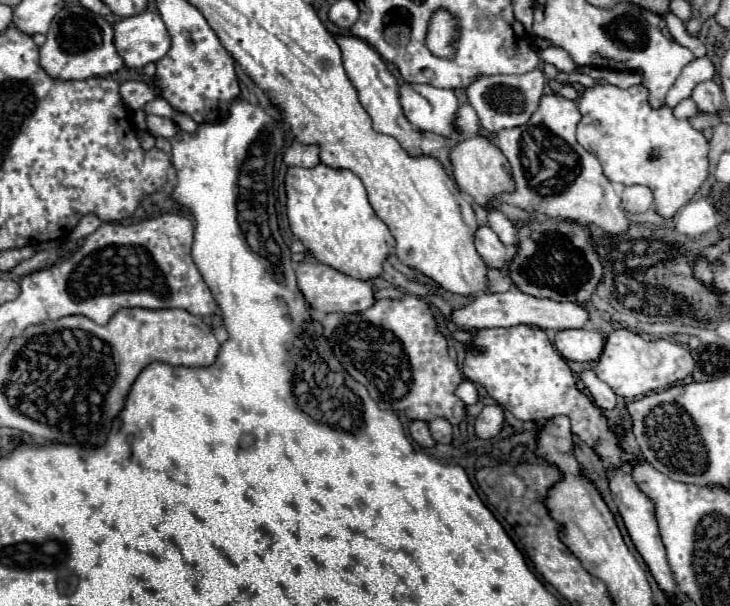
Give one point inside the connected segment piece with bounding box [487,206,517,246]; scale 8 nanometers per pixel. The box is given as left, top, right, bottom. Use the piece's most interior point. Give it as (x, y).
(499, 224)

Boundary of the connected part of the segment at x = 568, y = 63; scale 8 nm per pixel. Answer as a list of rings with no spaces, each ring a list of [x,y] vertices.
[[[551,46],[551,48],[545,48],[545,50],[539,50],[539,56],[541,56],[545,62],[557,66],[559,70],[565,70],[565,72],[577,70],[577,64],[575,64],[575,62],[571,60],[571,56],[569,56],[565,50],[561,50],[561,48]]]

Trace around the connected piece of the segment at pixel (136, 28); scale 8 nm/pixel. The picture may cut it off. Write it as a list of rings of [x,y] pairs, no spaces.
[[[141,12],[113,22],[113,44],[127,68],[143,68],[167,54],[171,38],[157,12]]]

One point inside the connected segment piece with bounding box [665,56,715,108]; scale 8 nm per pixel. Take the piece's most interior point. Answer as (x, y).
(700, 70)

